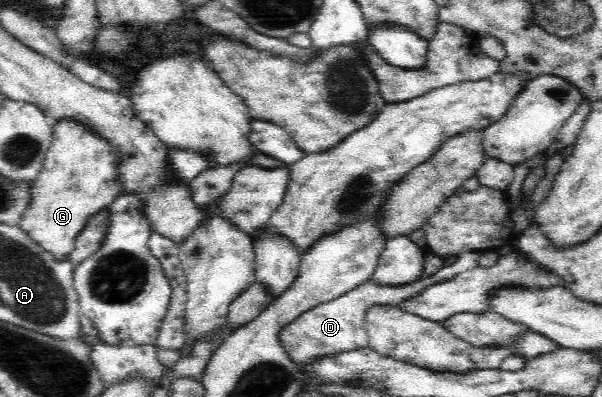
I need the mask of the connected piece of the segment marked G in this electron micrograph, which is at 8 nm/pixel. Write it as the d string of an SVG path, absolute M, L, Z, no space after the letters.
M64 123L53 129L53 143L42 170L37 183L30 188L26 209L17 226L55 263L72 264L78 239L89 219L121 195L115 159L110 147L94 135Z

